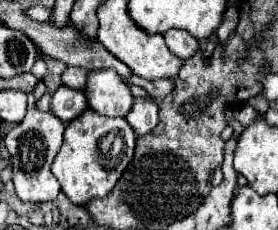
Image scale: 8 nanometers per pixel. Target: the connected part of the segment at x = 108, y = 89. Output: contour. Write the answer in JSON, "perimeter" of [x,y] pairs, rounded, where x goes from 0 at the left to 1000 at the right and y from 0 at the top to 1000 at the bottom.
{"perimeter":[[[403,300],[324,309],[309,335],[317,465],[381,509],[453,509],[475,465],[475,404]]]}

